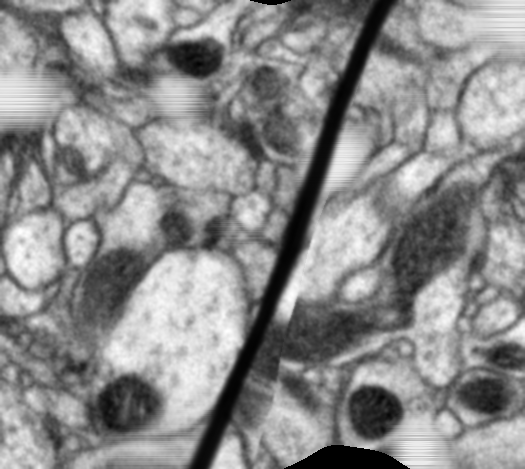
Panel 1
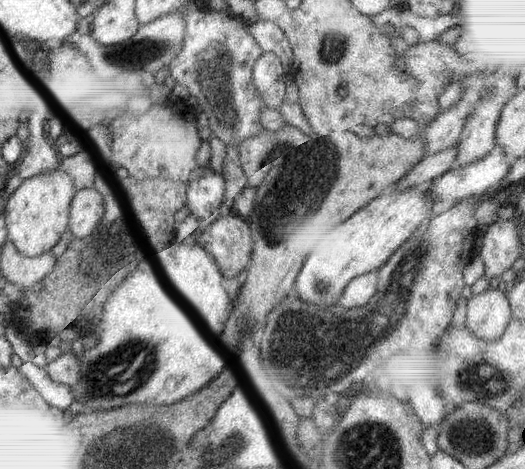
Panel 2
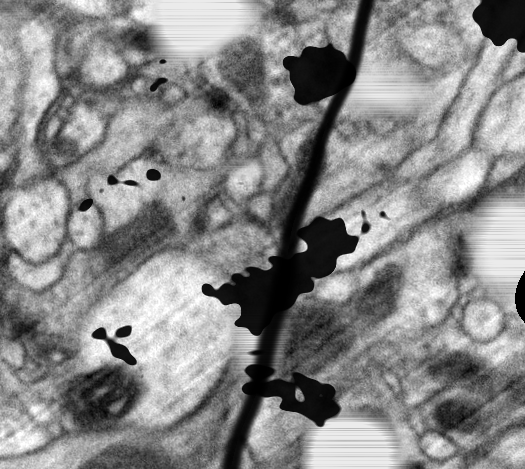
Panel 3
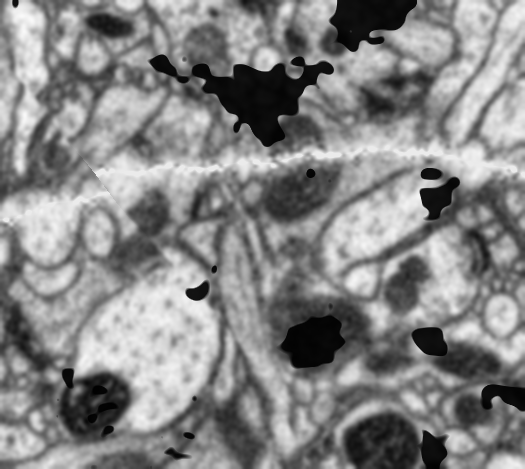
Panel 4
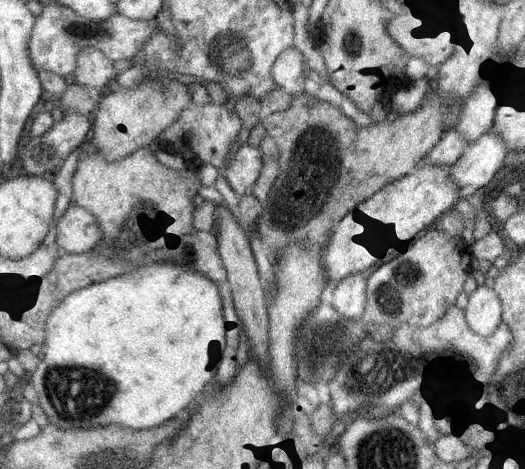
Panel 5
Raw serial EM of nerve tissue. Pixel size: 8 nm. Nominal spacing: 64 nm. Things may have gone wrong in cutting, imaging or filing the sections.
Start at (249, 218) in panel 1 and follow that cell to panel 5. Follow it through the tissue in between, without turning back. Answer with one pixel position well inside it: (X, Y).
(243, 173)

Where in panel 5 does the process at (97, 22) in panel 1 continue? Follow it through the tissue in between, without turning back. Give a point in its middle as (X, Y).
(94, 69)

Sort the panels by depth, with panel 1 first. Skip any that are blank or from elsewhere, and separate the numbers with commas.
1, 2, 3, 4, 5

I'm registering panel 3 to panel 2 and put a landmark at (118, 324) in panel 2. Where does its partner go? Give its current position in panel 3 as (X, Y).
(101, 347)

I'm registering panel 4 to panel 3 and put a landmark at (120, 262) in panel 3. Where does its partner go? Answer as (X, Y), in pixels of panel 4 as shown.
(128, 270)

